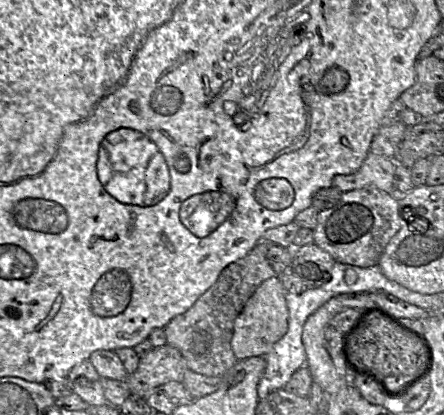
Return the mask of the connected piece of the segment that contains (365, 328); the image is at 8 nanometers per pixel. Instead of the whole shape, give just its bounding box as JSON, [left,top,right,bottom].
[346,312,428,390]

